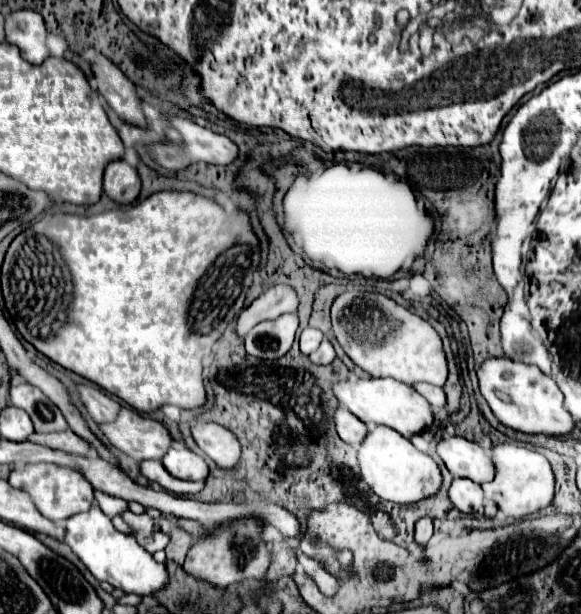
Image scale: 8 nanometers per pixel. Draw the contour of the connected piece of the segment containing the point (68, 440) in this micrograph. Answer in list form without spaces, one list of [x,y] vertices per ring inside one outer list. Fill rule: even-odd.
[[[64,430],[64,432],[48,432],[48,434],[40,434],[40,432],[34,432],[28,436],[30,442],[34,444],[42,444],[42,446],[48,446],[48,448],[56,448],[56,450],[64,450],[64,452],[70,452],[70,454],[80,454],[80,456],[90,456],[92,452],[92,446],[76,436],[72,430]]]

